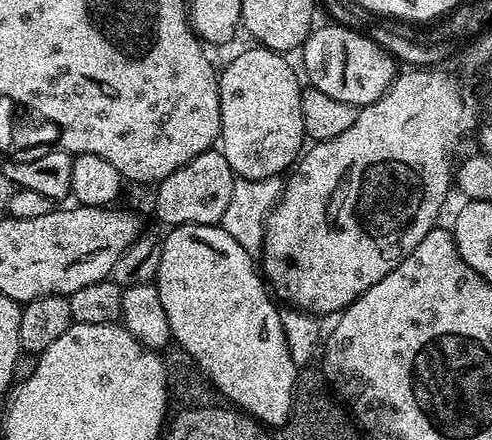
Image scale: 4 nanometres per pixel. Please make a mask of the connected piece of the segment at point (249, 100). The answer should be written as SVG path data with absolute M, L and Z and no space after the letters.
M261 44L251 45L251 50L238 54L218 75L220 92L220 149L224 160L233 168L239 179L264 180L285 175L297 163L307 141L304 132L304 116L300 116L300 96L304 89L298 83L299 71L294 71L276 50L268 50Z

